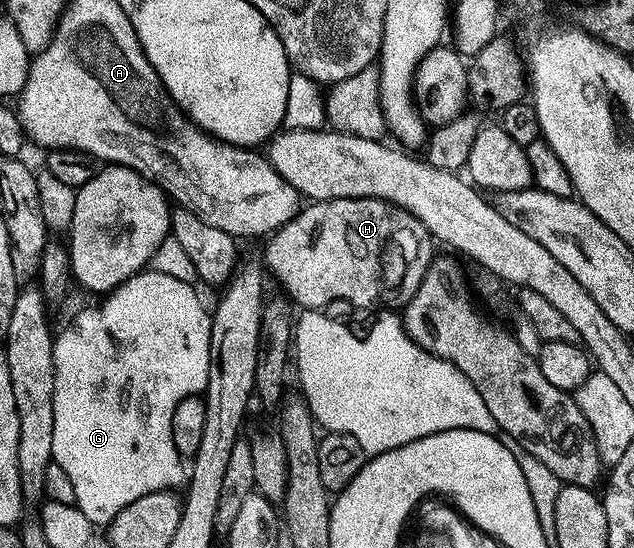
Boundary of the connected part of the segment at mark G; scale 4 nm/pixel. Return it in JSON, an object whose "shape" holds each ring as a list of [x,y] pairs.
{"shape":[[[153,271],[137,273],[129,277],[123,285],[117,285],[101,298],[102,305],[95,309],[86,309],[74,317],[74,322],[61,334],[54,338],[54,394],[52,395],[52,455],[53,462],[64,469],[68,478],[72,479],[75,491],[74,505],[89,519],[91,526],[109,526],[110,521],[128,503],[136,503],[140,495],[155,493],[161,489],[173,490],[174,485],[183,484],[183,458],[176,451],[176,443],[172,443],[172,411],[176,411],[176,403],[189,397],[202,395],[208,383],[209,369],[209,337],[211,314],[202,306],[198,298],[197,288],[188,283],[180,283],[180,279],[171,279],[169,275],[160,275]]]}

